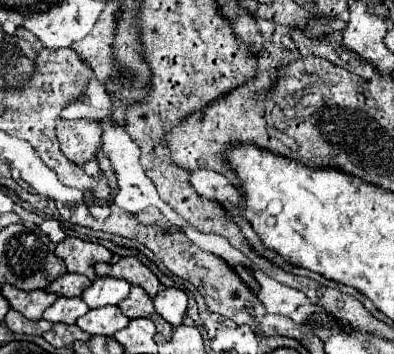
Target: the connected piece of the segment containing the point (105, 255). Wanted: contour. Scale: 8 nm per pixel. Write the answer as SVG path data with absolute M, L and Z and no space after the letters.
M66 237L64 241L60 241L56 245L56 257L64 259L66 269L70 273L82 273L90 279L96 279L94 273L94 263L98 261L110 261L112 253L102 247L100 243L92 243L92 241L84 241L78 237Z

